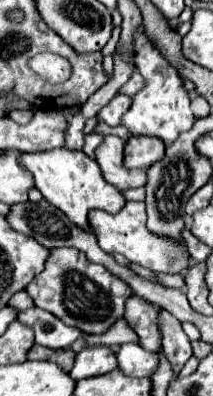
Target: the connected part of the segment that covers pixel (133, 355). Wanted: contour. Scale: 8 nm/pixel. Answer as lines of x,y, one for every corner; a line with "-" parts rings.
123,344
117,352
117,360
119,360
119,368
127,376
135,376
135,378
151,376
159,364
159,356
155,352
143,350
139,344

